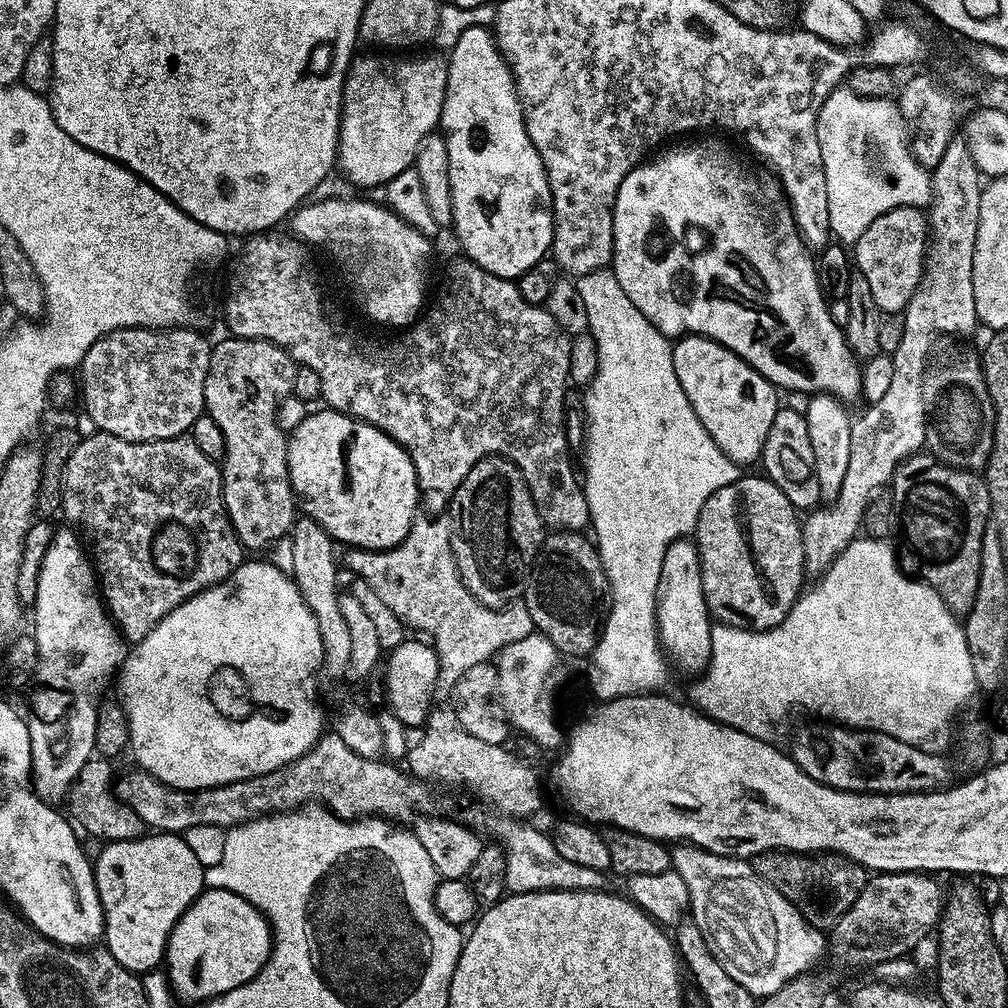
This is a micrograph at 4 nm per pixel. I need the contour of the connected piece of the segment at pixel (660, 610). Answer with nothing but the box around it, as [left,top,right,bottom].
[656,539,714,673]

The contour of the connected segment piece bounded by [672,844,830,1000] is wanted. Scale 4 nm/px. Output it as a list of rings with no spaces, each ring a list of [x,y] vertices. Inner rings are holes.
[[[678,844],[673,847],[672,864],[690,893],[692,922],[702,931],[710,952],[758,1000],[768,999],[789,982],[809,975],[827,957],[830,950],[827,935],[813,928],[800,909],[761,879],[751,861]]]

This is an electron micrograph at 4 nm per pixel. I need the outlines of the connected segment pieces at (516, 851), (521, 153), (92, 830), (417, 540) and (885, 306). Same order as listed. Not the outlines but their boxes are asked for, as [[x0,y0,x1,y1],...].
[[495,818,605,896],[442,28,556,281],[68,758,146,844],[347,518,536,686],[854,208,930,314]]

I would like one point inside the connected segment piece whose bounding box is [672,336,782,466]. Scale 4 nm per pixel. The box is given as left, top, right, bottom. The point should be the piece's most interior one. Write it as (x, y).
(737, 404)

